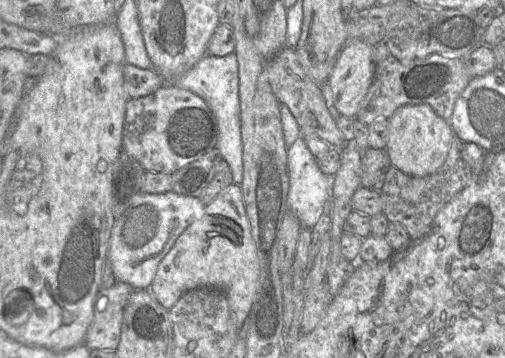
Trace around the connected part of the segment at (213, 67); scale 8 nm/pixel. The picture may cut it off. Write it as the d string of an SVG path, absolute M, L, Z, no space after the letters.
M234 52L225 56L206 54L190 70L172 81L175 85L200 96L211 108L218 124L218 138L215 147L220 151L222 159L228 163L232 172L233 183L240 185L243 180L243 162L236 55Z

